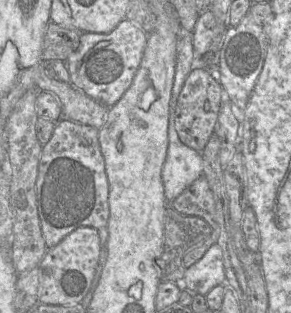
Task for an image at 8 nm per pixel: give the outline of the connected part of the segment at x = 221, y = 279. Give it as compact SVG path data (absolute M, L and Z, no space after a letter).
M213 244L196 263L185 269L182 285L192 294L206 294L217 285L226 284L223 253Z

